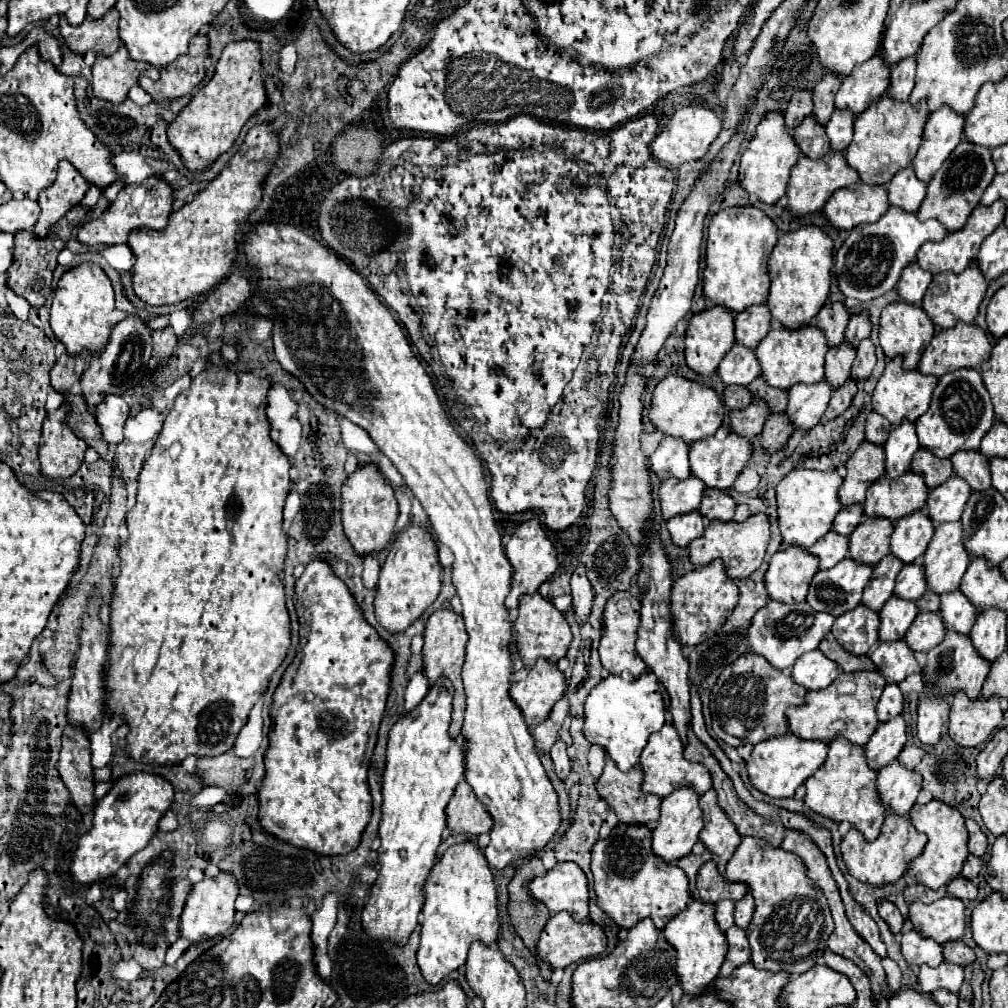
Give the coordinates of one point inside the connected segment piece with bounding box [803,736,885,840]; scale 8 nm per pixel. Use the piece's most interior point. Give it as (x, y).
(843, 789)

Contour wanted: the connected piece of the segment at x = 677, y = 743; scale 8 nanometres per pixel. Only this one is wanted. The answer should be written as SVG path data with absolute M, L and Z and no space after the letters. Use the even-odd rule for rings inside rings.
M665 724L641 752L639 766L643 768L643 792L645 794L655 794L657 798L669 796L673 790L689 786L693 788L699 796L711 788L711 776L707 776L707 770L701 764L691 764L683 756L683 742L679 740L679 734L675 732L673 724Z

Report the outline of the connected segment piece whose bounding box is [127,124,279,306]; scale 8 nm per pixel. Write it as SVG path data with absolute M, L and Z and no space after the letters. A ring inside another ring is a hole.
M257 124L253 126L241 148L235 152L235 156L227 162L227 166L221 170L221 174L207 184L205 190L193 196L191 202L187 202L181 210L175 210L169 216L169 224L163 230L135 230L129 234L129 248L135 254L135 266L131 268L133 276L133 290L135 294L149 306L165 306L165 304L177 304L191 296L201 296L209 290L213 290L217 284L221 284L237 256L237 242L235 236L239 232L237 222L245 222L247 216L255 210L255 204L261 200L263 180L267 172L271 170L271 162L275 162L279 156L279 134L269 130L269 124Z

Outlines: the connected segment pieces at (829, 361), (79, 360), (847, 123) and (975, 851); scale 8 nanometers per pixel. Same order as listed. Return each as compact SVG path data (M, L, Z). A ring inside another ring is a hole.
M843 342L839 348L831 348L825 356L825 382L837 390L851 374L851 364L855 360L855 350Z
M83 352L79 356L61 354L51 370L53 390L57 390L59 394L67 394L73 388L73 384L77 384L81 380L83 370L89 366L87 358L89 358L89 352Z
M833 112L831 120L825 126L825 132L829 136L831 150L843 152L853 138L853 116L847 116L847 112Z
M965 820L965 826L967 826L967 832L969 832L969 852L973 856L979 856L983 858L983 854L987 852L987 836L983 834L983 830L977 826L975 820Z

